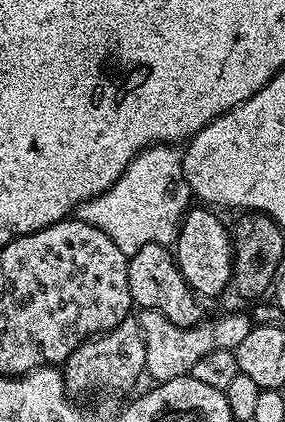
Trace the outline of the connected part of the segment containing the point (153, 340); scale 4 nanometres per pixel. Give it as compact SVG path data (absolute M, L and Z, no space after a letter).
M144 309L137 314L138 326L146 335L146 373L154 376L155 382L171 381L177 377L185 377L192 367L196 367L196 359L204 359L211 351L228 351L240 347L240 342L248 336L252 328L249 316L242 313L226 313L223 317L204 319L199 325L192 327L176 327L160 311Z

